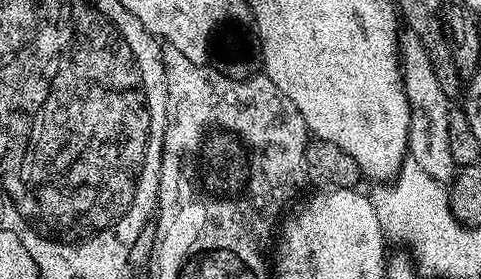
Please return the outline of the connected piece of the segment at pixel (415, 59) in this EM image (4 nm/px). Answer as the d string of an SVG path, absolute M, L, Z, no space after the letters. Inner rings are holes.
M403 31L398 37L398 63L402 65L402 85L410 107L410 126L408 128L409 159L415 160L436 182L449 185L460 165L452 158L448 143L448 118L452 111L452 100L440 90L439 79L432 70L431 59L416 34Z

